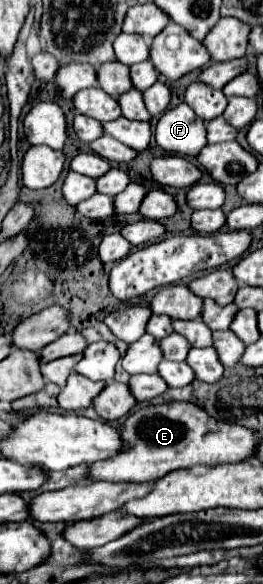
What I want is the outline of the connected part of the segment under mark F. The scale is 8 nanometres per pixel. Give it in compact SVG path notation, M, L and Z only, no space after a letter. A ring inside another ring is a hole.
M183 102L173 110L163 112L155 126L155 142L171 154L197 156L207 144L205 122Z

